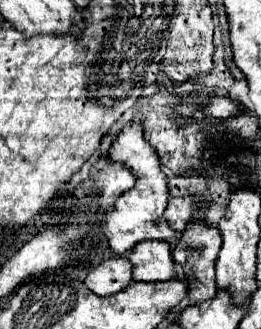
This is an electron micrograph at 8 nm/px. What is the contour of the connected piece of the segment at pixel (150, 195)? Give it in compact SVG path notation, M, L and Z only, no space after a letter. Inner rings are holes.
M128 123L122 133L118 135L118 139L114 141L114 145L110 147L110 157L114 157L114 161L120 161L124 165L128 165L130 169L134 169L138 181L136 185L122 193L116 203L114 209L110 213L106 213L106 217L102 219L102 227L104 227L104 235L110 241L110 247L116 255L124 255L134 251L134 247L140 241L148 241L148 239L156 239L156 241L178 241L178 233L166 223L164 219L164 207L168 203L170 197L170 189L168 189L168 181L166 175L162 173L159 157L144 141L144 133L142 127L136 123Z

